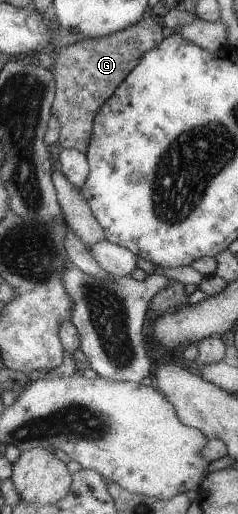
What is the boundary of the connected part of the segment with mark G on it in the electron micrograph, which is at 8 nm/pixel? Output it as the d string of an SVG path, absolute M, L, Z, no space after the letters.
M146 16L127 26L126 30L97 39L85 38L60 48L54 66L48 70L55 82L51 116L60 123L57 142L62 149L74 149L85 154L92 133L92 120L97 110L137 65L142 53L163 39L161 28L152 18Z

